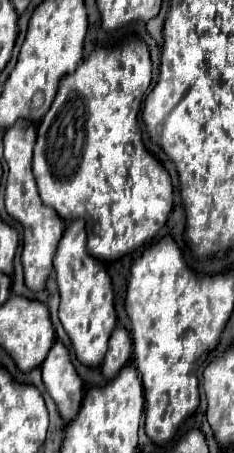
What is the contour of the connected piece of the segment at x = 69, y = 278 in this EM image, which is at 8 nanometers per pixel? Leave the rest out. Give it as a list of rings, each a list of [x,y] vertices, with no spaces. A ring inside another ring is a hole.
[[[81,219],[69,221],[65,225],[63,237],[57,245],[53,267],[55,267],[55,275],[57,275],[59,293],[61,293],[59,319],[63,323],[63,329],[71,337],[77,359],[87,367],[99,367],[103,363],[103,357],[107,351],[109,335],[117,323],[117,315],[115,315],[115,307],[113,307],[111,277],[109,277],[105,265],[87,253],[85,243],[87,243],[85,223],[81,223]]]

